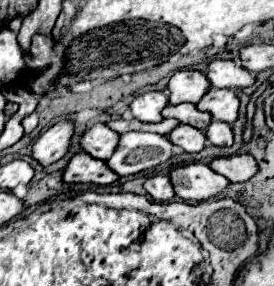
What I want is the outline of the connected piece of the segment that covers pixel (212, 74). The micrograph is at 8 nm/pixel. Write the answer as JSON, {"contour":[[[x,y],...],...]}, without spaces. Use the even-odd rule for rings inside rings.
{"contour":[[[211,59],[207,63],[205,77],[213,87],[243,89],[255,83],[255,77],[247,69],[235,65],[235,61],[223,61],[223,59]]]}

